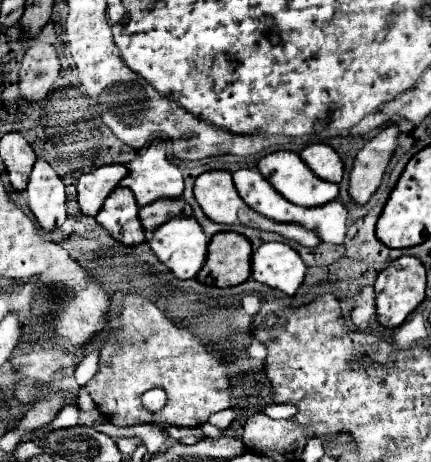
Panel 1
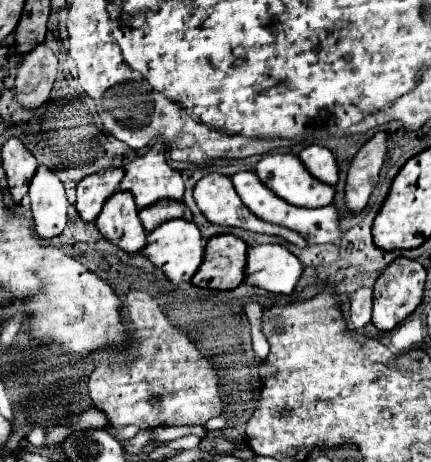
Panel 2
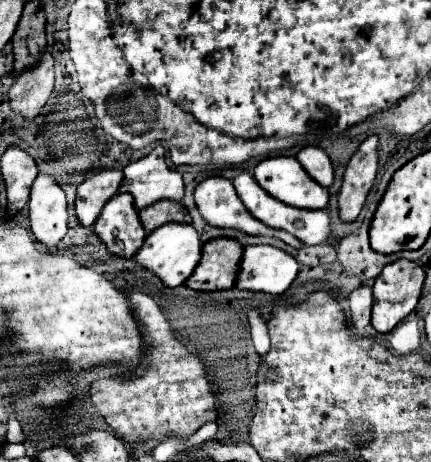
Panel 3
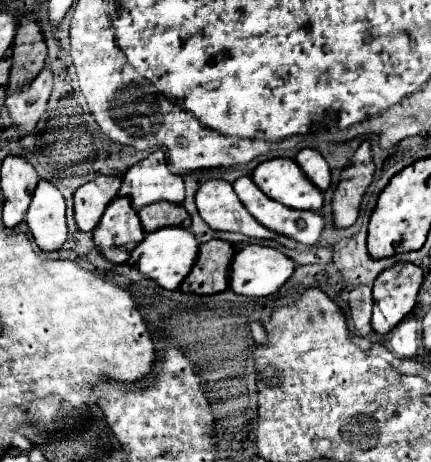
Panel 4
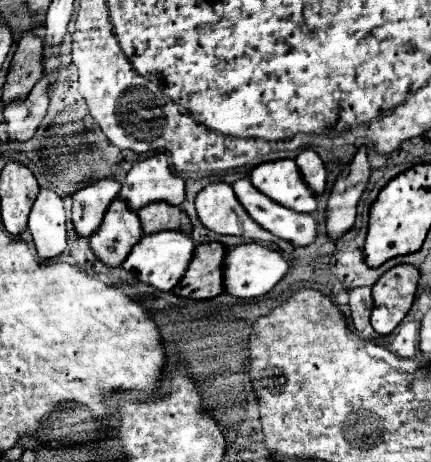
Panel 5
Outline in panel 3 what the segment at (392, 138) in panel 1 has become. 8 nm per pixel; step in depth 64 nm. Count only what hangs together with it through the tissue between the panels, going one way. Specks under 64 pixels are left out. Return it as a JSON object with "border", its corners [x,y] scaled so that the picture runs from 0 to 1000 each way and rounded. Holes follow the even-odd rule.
{"border":[[[877,294],[849,299],[812,342],[784,424],[794,481],[831,472],[877,372]]]}

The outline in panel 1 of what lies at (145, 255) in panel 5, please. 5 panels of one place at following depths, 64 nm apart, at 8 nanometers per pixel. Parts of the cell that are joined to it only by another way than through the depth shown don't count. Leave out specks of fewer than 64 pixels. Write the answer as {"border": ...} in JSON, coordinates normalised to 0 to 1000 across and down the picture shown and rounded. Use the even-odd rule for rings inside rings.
{"border":[[[418,468],[418,472],[399,472],[385,485],[376,485],[371,494],[362,494],[362,502],[353,502],[343,511],[343,524],[357,541],[357,550],[422,606],[432,602],[450,602],[473,567],[478,567],[478,550],[483,550],[483,524],[487,515],[473,506],[469,489],[455,481],[450,468]]]}

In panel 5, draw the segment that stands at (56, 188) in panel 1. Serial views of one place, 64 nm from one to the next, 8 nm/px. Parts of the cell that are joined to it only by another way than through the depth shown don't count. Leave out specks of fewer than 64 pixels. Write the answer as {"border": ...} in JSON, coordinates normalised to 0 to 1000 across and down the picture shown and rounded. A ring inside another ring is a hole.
{"border":[[[93,407],[88,429],[65,468],[93,558],[125,558],[153,537],[153,463],[148,433],[121,407]]]}

